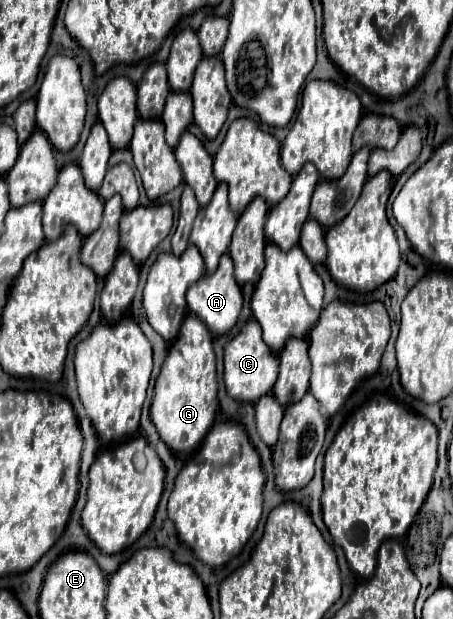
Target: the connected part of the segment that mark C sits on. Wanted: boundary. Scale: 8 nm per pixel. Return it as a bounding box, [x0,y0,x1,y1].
[224,319,278,403]

